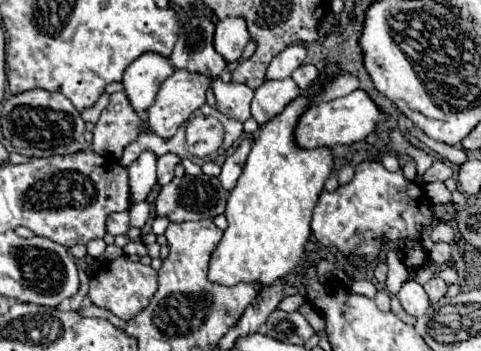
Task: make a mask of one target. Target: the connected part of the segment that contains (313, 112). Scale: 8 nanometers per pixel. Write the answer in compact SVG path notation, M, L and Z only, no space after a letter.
M357 89L345 97L309 107L309 111L305 111L297 123L295 139L297 139L299 147L305 147L305 149L315 149L315 147L323 147L323 145L333 147L339 143L351 145L351 143L363 141L369 133L375 131L375 127L379 123L383 123L387 119L389 119L389 115L383 113L377 107L377 103L363 89Z

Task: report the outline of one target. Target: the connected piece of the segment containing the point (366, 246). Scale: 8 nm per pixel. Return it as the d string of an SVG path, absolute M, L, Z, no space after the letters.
M365 161L355 167L351 183L337 187L337 191L323 191L315 205L311 231L321 245L335 245L345 257L357 255L365 261L375 261L383 245L403 241L403 263L407 269L427 265L429 255L421 245L421 231L433 223L431 201L421 185L409 181L403 171L387 171L379 161Z

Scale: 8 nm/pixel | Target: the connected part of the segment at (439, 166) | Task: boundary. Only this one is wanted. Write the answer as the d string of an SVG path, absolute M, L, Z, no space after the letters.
M437 159L431 169L427 169L427 173L423 175L423 179L417 177L417 183L431 183L431 181L447 181L453 177L453 169L449 165L445 165L441 159Z

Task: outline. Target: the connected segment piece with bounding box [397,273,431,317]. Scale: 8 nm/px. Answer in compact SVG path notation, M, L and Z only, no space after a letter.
M411 273L411 277L407 279L407 283L401 287L401 291L397 293L397 297L399 297L403 309L405 309L409 315L413 315L413 317L423 315L423 313L431 307L429 299L427 299L427 293L425 293L423 287L413 279L413 273Z

